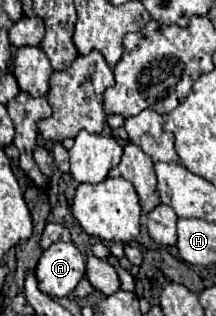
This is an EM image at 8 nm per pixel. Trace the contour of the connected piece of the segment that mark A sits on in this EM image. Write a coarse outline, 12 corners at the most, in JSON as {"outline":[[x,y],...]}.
{"outline":[[52,243],[36,265],[50,297],[68,297],[86,271],[74,243]]}

